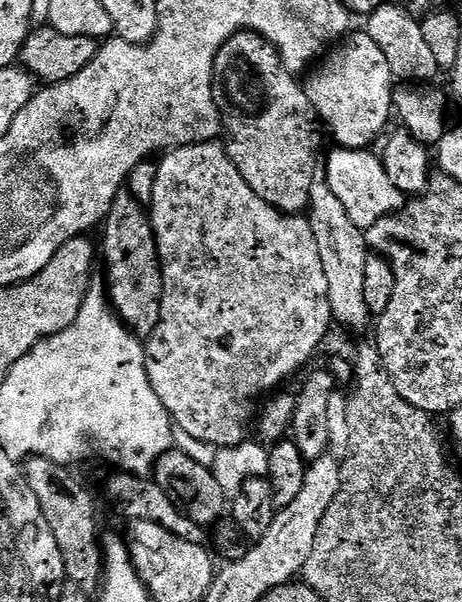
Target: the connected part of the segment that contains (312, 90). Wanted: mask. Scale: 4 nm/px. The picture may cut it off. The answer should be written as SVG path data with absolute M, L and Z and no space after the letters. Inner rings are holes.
M353 36L343 39L331 51L335 52L309 73L310 81L305 81L304 87L315 113L334 131L337 143L343 148L365 149L385 130L390 116L392 120L392 77L384 50L370 36Z

